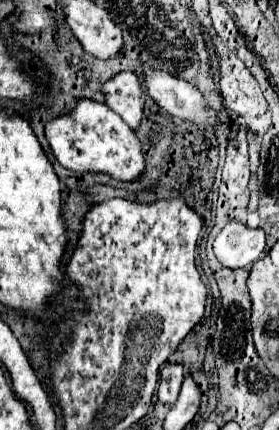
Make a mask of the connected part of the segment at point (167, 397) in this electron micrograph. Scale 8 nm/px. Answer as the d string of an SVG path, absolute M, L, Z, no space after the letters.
M169 364L169 366L165 366L161 370L161 374L159 374L159 388L157 388L159 402L175 404L183 380L185 380L185 370L183 370L181 364Z

